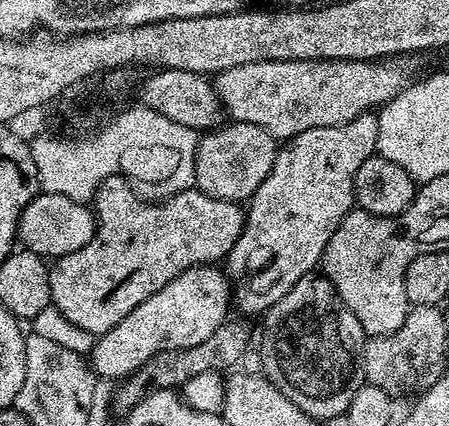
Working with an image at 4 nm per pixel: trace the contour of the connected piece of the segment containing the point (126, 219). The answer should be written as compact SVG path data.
M121 175L100 183L92 202L96 218L92 239L80 251L57 258L50 270L53 308L95 335L116 327L124 315L193 265L221 262L242 234L244 209L239 202L209 197L191 187L153 205L141 201L130 185Z

